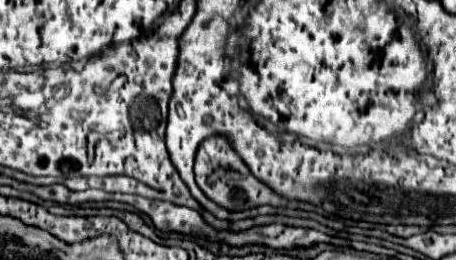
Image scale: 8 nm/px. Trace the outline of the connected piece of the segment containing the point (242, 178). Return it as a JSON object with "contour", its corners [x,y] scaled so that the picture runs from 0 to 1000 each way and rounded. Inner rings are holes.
{"contour":[[[493,519],[454,527],[441,550],[432,604],[428,604],[428,696],[458,765],[467,765],[485,796],[498,796],[498,804],[511,804],[511,812],[564,796],[564,788],[577,788],[577,781],[625,788],[625,773],[629,773],[612,742],[599,742],[555,665],[546,665],[537,619],[524,604],[524,588],[511,573],[502,527],[493,527]]]}

